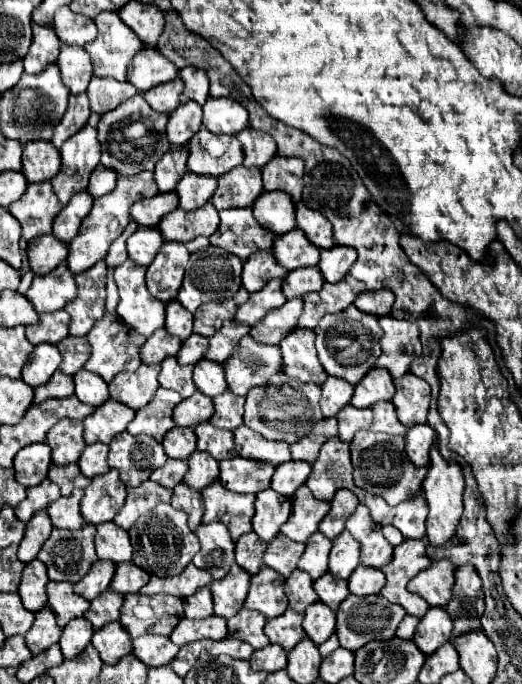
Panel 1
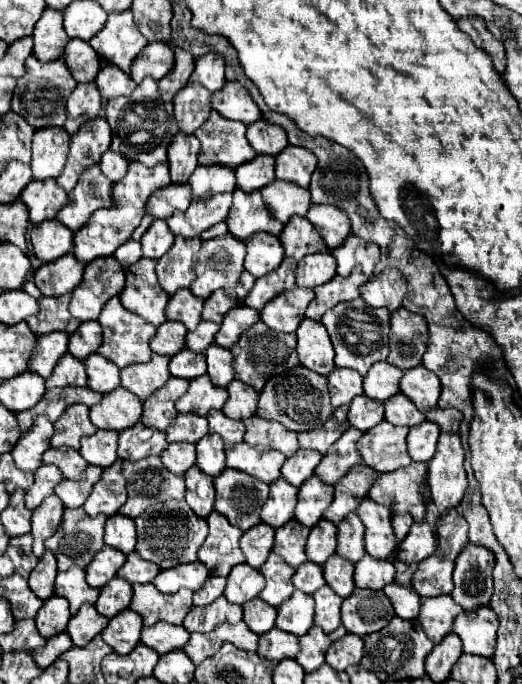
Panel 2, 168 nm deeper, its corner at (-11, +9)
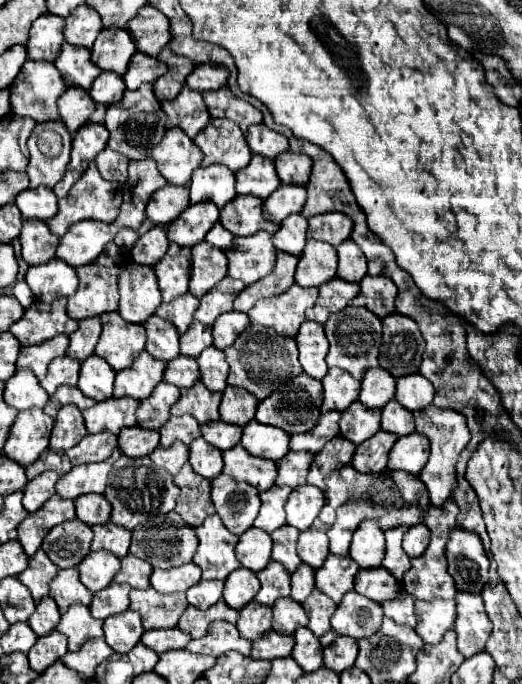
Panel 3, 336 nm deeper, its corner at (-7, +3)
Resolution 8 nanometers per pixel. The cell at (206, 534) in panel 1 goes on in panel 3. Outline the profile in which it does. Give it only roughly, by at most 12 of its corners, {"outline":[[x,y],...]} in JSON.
{"outline":[[217,514],[195,528],[203,580],[225,580],[241,562],[239,536]]}

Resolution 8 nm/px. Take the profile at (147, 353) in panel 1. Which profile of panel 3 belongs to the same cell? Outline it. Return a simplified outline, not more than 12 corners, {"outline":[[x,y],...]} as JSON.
{"outline":[[159,316],[143,322],[145,350],[163,362],[175,360],[179,334]]}

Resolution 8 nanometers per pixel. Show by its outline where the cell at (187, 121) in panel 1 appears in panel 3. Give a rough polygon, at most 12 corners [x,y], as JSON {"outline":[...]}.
{"outline":[[201,92],[163,100],[167,128],[191,140],[211,122]]}

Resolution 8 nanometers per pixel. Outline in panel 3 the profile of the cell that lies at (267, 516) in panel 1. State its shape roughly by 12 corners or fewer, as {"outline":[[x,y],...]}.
{"outline":[[293,488],[261,492],[253,526],[267,534],[285,524],[285,504]]}

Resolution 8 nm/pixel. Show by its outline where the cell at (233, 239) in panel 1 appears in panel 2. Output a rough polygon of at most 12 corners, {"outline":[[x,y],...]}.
{"outline":[[233,192],[229,232],[247,240],[255,232],[279,234],[259,192]]}

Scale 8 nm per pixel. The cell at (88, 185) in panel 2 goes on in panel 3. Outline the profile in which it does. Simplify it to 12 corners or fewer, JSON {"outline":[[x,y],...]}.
{"outline":[[95,162],[59,200],[47,222],[65,236],[81,220],[113,224],[121,184],[103,180]]}

